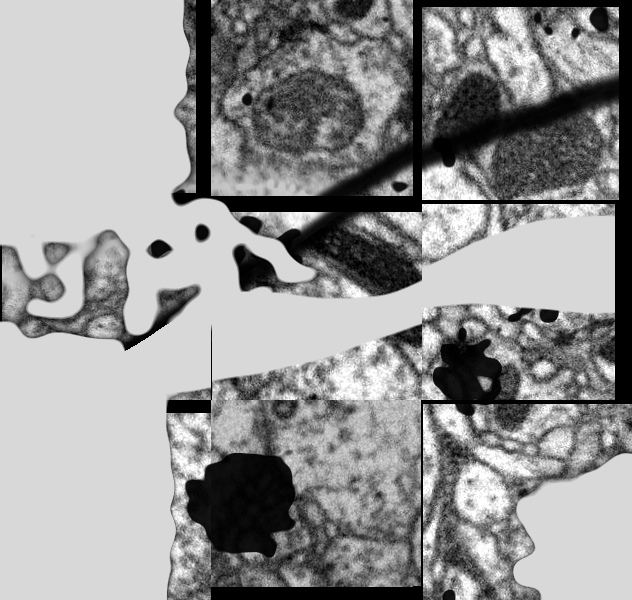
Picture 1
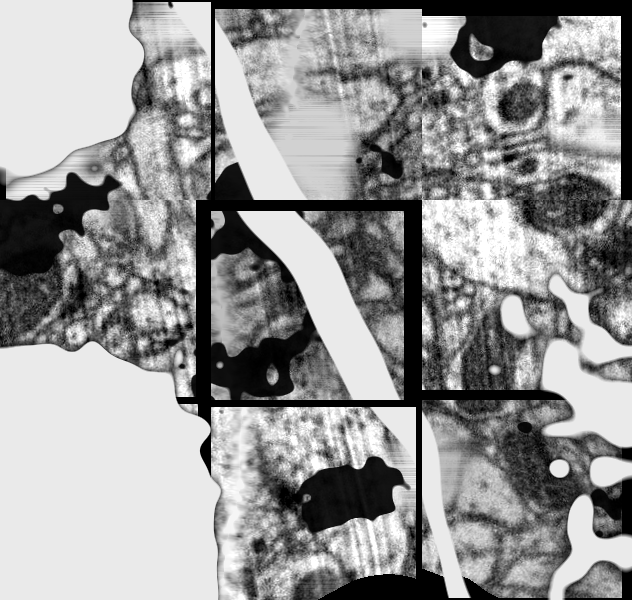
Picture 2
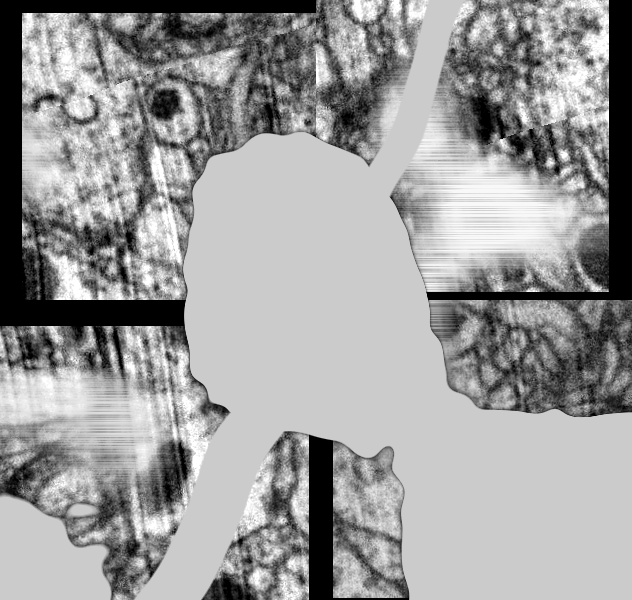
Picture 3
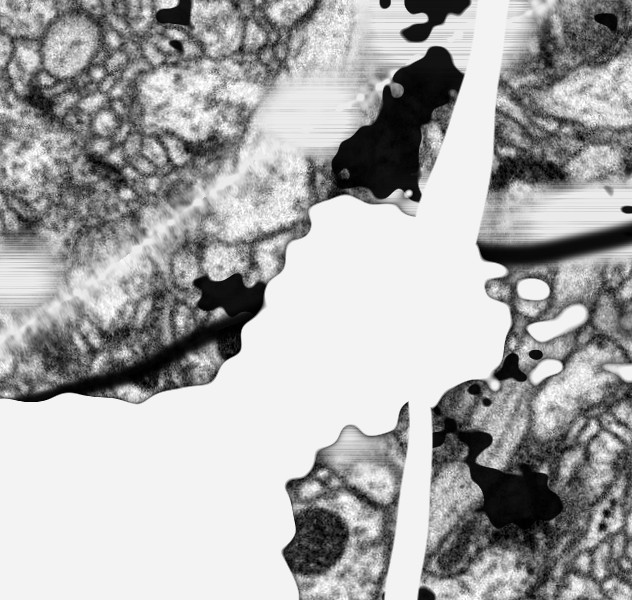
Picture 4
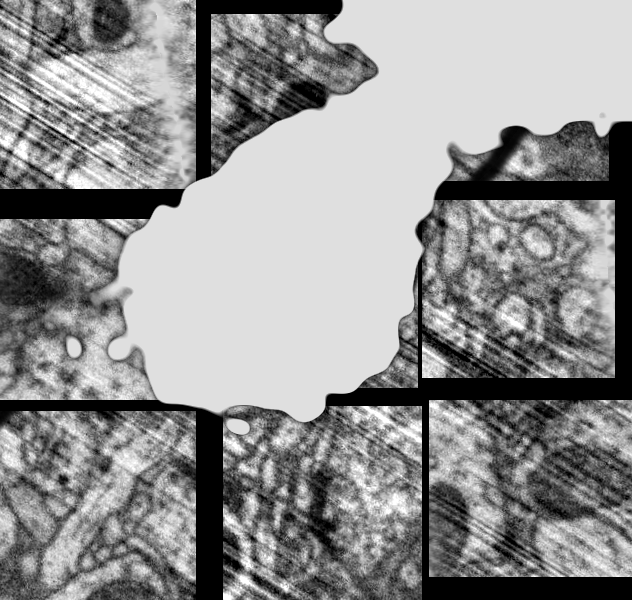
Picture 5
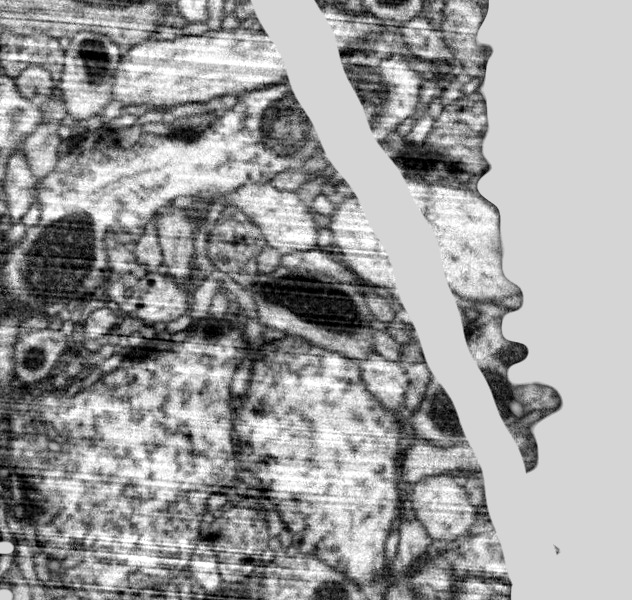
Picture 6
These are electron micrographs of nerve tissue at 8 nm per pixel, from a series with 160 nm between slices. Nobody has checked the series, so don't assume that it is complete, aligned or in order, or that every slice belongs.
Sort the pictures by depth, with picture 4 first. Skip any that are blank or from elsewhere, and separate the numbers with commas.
4, 3, 5, 1, 6, 2

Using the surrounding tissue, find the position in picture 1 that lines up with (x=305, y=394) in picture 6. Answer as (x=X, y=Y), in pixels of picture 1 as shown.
(x=349, y=399)

